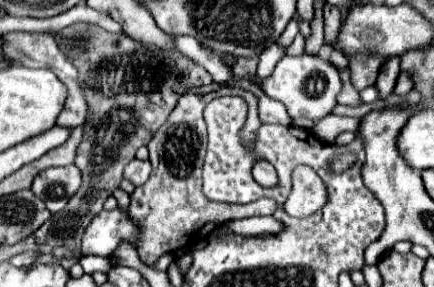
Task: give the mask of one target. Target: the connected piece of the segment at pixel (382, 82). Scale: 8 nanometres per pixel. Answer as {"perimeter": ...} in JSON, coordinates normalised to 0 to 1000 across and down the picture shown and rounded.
{"perimeter":[[[901,195],[901,202],[887,216],[887,237],[878,237],[873,272],[869,272],[869,286],[864,286],[864,300],[869,300],[878,341],[892,341],[892,334],[906,321],[910,279],[915,279],[915,265],[919,265],[919,216],[924,216],[924,195]]]}

